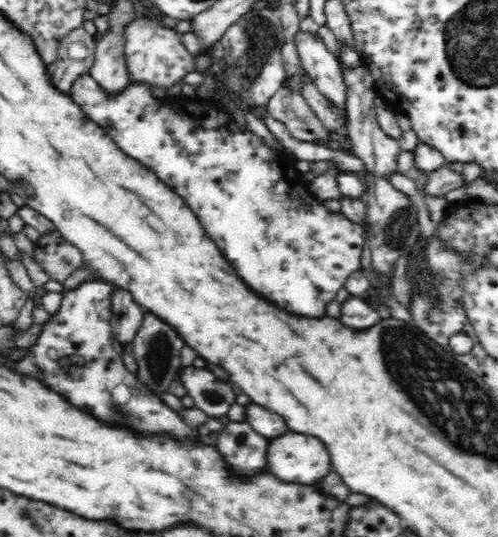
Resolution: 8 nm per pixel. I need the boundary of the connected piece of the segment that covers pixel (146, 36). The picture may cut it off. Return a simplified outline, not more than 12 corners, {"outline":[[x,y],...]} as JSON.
{"outline":[[125,28],[129,79],[169,91],[194,71],[173,28]]}

